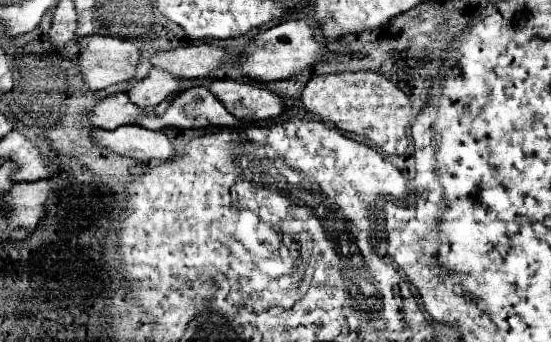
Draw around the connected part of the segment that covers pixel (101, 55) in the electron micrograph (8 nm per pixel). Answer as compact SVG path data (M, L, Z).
M88 35L80 39L80 55L76 61L76 69L84 71L84 83L88 89L106 89L114 83L132 81L136 73L136 65L140 59L138 47L132 41L122 41L114 37L102 37L102 35Z

